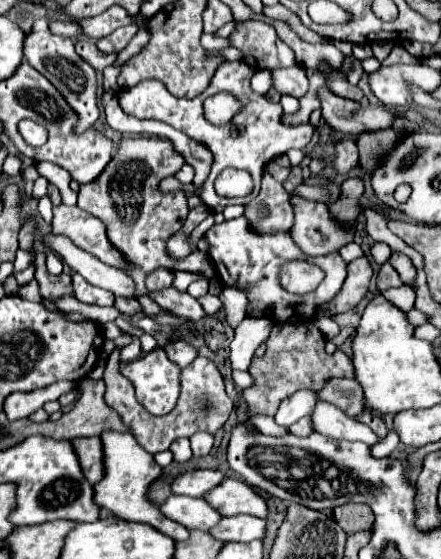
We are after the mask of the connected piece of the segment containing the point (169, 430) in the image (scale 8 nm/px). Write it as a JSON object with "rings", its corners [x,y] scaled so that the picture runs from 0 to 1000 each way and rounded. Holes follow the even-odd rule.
{"rings":[[[265,619],[240,648],[243,653],[236,664],[240,699],[236,714],[254,732],[263,732],[277,742],[281,757],[299,764],[299,778],[308,782],[317,800],[331,803],[336,810],[349,814],[349,810],[376,807],[395,785],[431,782],[444,771],[490,775],[512,757],[512,750],[522,746],[522,739],[531,732],[531,721],[526,721],[526,714],[512,703],[512,689],[508,689],[503,667],[494,664],[490,649],[467,642],[467,639],[449,639],[426,657],[413,660],[413,696],[408,696],[408,714],[404,714],[399,728],[376,746],[340,742],[308,717],[304,689],[295,689],[299,682],[290,682],[268,660],[274,624],[277,621]],[[476,710],[485,710],[485,714],[476,714]]]}

